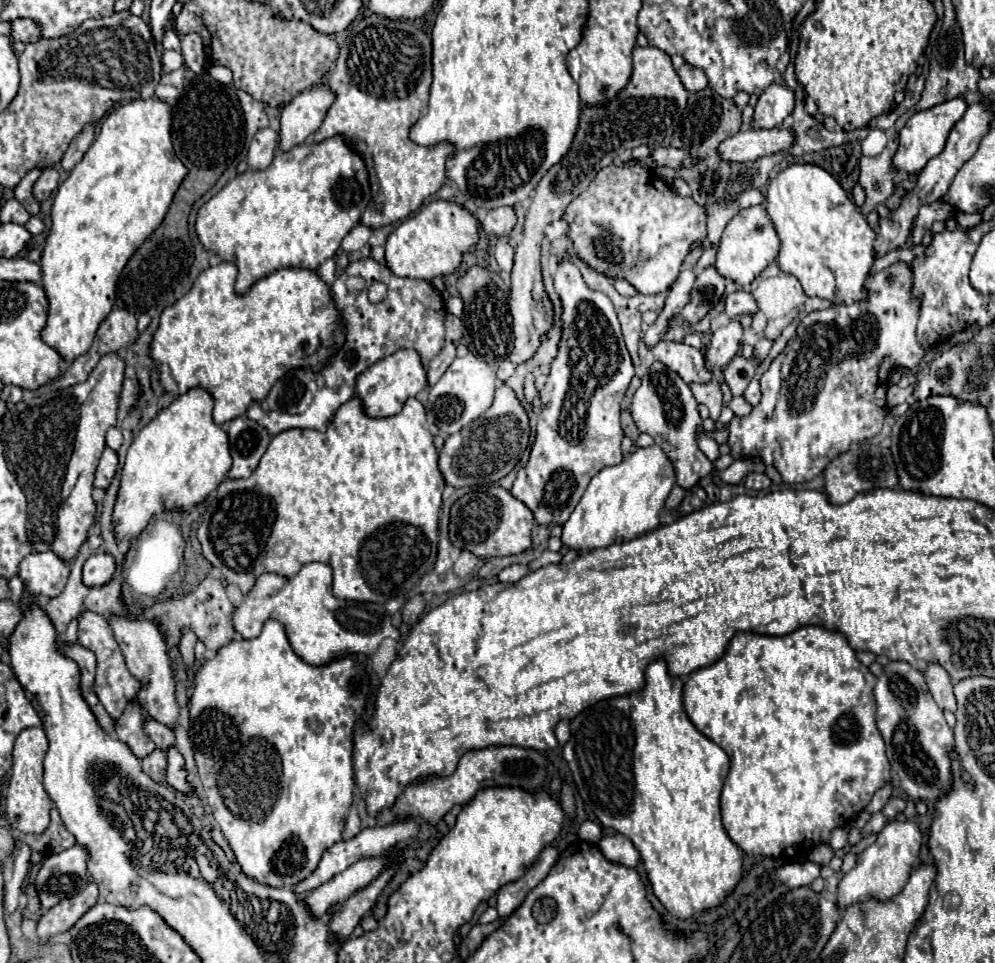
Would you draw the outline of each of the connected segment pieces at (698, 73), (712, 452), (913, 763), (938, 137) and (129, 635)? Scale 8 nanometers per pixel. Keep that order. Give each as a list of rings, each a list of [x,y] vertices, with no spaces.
[[[684,63],[684,65],[678,69],[678,77],[680,77],[682,85],[684,85],[690,93],[700,91],[700,89],[704,89],[704,87],[708,85],[708,79],[704,77],[704,71],[702,71],[702,69],[696,69],[696,67],[688,65],[688,63]]]
[[[702,435],[700,437],[700,441],[698,441],[698,447],[700,447],[700,451],[710,459],[710,461],[714,461],[714,459],[718,459],[718,443],[712,439],[712,437],[706,437],[706,435]]]
[[[906,661],[886,663],[874,685],[874,701],[876,725],[886,743],[886,757],[898,773],[900,787],[912,799],[934,805],[936,797],[948,789],[948,777],[952,777],[952,761],[948,757],[952,751],[952,729],[948,727],[942,709],[932,699],[924,675]]]
[[[958,97],[958,99],[952,99],[952,101],[946,101],[942,105],[936,105],[932,109],[926,109],[926,111],[918,111],[914,113],[908,123],[904,125],[904,129],[900,131],[900,143],[898,143],[898,151],[894,153],[892,157],[892,169],[894,171],[906,171],[908,175],[914,175],[918,171],[922,171],[922,167],[932,159],[936,157],[942,149],[944,149],[944,141],[952,129],[952,125],[964,115],[964,109],[966,109],[966,99],[964,97]]]
[[[110,617],[110,627],[114,631],[114,637],[122,649],[122,655],[126,659],[128,671],[140,681],[140,691],[136,695],[142,709],[156,721],[160,721],[166,727],[174,727],[178,723],[180,705],[174,695],[174,675],[170,673],[170,657],[166,655],[166,641],[158,627],[150,621],[142,619],[120,619]]]

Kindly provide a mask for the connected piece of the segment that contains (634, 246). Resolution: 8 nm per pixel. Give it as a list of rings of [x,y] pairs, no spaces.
[[[634,159],[612,163],[596,173],[592,183],[566,207],[564,217],[568,225],[568,237],[578,257],[610,281],[626,279],[638,293],[654,295],[672,287],[676,281],[682,259],[688,255],[692,241],[706,237],[706,213],[692,197],[680,197],[672,187],[654,175],[652,169],[642,167]]]

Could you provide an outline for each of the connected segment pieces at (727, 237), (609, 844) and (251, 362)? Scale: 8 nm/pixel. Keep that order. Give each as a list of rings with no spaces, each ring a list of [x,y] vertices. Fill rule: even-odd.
[[[754,205],[748,209],[740,209],[730,223],[726,225],[718,251],[716,251],[716,263],[714,267],[718,269],[718,273],[726,279],[732,279],[736,285],[746,287],[750,285],[770,263],[776,261],[780,249],[780,239],[776,235],[774,223],[770,219],[770,215],[766,213],[764,205]]]
[[[620,833],[602,837],[598,841],[598,847],[604,853],[604,857],[608,857],[610,861],[616,861],[620,865],[626,865],[626,867],[636,867],[640,861],[638,849],[632,845],[632,841],[628,837],[624,837]]]
[[[220,263],[204,269],[194,281],[192,289],[162,311],[148,351],[154,367],[160,373],[158,381],[166,393],[178,397],[192,387],[202,387],[212,395],[212,419],[216,425],[224,425],[244,415],[248,405],[252,401],[260,401],[260,397],[266,397],[272,385],[284,373],[288,373],[288,369],[324,369],[328,357],[332,357],[332,353],[336,353],[336,349],[344,343],[340,311],[330,297],[330,287],[314,271],[280,269],[254,283],[246,295],[238,295],[234,291],[236,273],[238,269],[232,263]]]

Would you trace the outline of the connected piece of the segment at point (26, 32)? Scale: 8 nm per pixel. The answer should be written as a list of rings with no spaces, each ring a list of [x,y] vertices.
[[[16,19],[10,23],[10,39],[12,41],[22,41],[22,43],[32,43],[40,39],[40,27],[34,21],[28,19]]]

